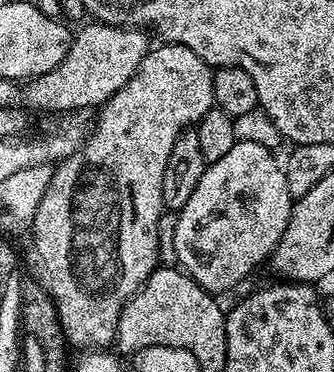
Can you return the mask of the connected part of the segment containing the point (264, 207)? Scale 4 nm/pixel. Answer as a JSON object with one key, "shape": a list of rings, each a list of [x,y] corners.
{"shape":[[[236,140],[232,149],[225,153],[220,160],[208,164],[205,173],[197,183],[197,187],[193,189],[193,194],[189,197],[189,201],[185,203],[182,209],[177,213],[177,221],[175,227],[175,239],[172,247],[173,255],[176,255],[180,268],[187,272],[191,279],[197,281],[205,290],[214,295],[222,295],[221,293],[233,288],[237,283],[241,282],[257,265],[263,264],[270,258],[271,252],[275,250],[281,237],[284,235],[285,229],[288,227],[289,217],[293,200],[288,189],[288,179],[286,170],[275,161],[274,152],[263,145],[254,144],[253,142],[241,142]]]}

